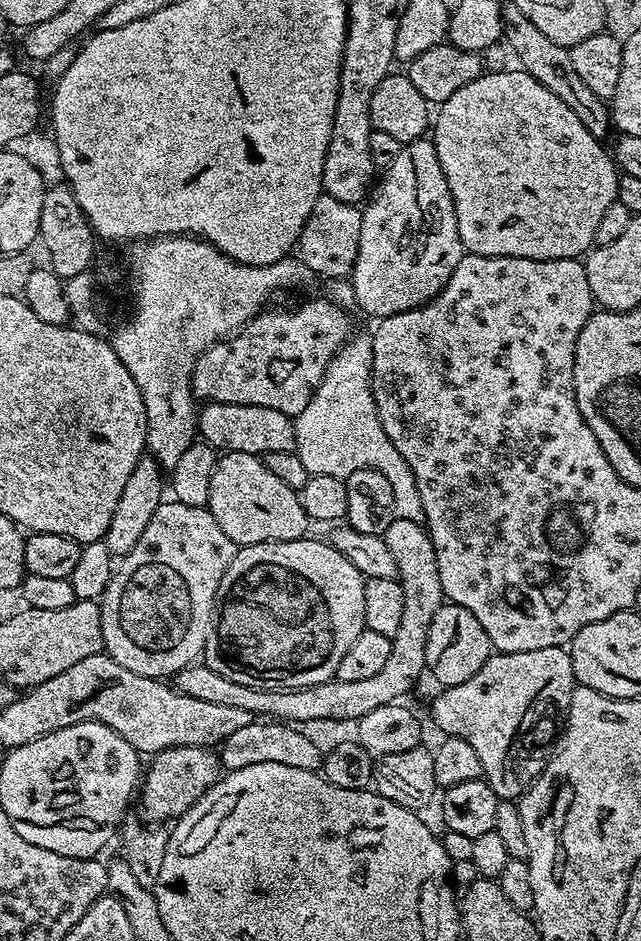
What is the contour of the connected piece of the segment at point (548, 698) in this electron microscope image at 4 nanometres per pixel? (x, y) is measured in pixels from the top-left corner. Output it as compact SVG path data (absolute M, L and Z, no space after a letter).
M567 647L496 652L485 662L482 670L474 674L474 678L466 678L466 682L441 691L441 696L432 704L432 720L444 731L445 737L462 738L474 746L478 759L482 761L482 778L499 800L519 801L548 765L562 728L562 710L570 706L570 698L576 687L572 653Z

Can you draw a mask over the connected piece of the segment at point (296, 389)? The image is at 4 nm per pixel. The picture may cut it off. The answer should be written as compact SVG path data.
M331 298L312 300L301 308L269 307L249 320L231 338L210 346L196 359L192 371L192 394L197 401L213 404L249 404L250 406L270 406L270 410L282 410L282 414L296 417L310 406L310 398L318 390L336 351L349 339L352 324L343 307Z

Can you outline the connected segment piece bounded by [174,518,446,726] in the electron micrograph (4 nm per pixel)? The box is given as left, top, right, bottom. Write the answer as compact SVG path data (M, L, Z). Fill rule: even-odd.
M397 518L390 522L383 537L386 546L390 546L390 554L394 554L396 575L402 586L402 623L398 626L398 634L392 636L390 658L383 664L382 670L378 670L378 674L365 678L362 682L342 682L333 678L301 688L255 688L242 686L242 682L230 682L230 678L222 678L218 670L210 670L207 666L193 662L176 673L176 689L182 694L190 694L190 698L199 698L202 702L235 706L250 710L256 718L267 718L273 722L295 722L300 726L308 726L304 724L312 724L315 720L355 722L378 706L394 704L404 698L419 682L420 675L425 675L428 667L426 634L430 634L430 622L434 622L434 614L438 614L446 597L442 590L442 578L438 578L438 558L434 554L434 542L424 524Z

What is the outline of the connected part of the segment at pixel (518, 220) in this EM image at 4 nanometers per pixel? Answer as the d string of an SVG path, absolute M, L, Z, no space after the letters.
M523 70L485 71L438 105L430 139L438 150L446 186L454 198L458 234L474 256L513 256L531 260L575 260L596 244L598 221L616 198L621 173L605 145L582 126L562 102Z

